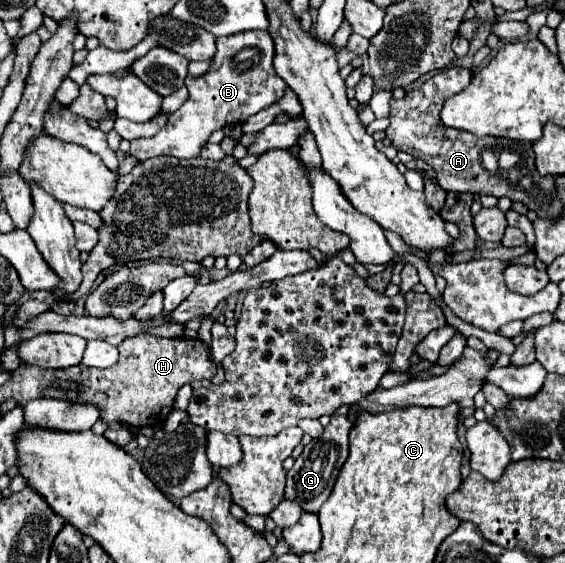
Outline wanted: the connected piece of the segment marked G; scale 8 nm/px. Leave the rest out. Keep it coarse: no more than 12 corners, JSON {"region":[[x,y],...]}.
{"region":[[332,416],[288,470],[286,496],[318,512],[348,458],[352,422]]}

